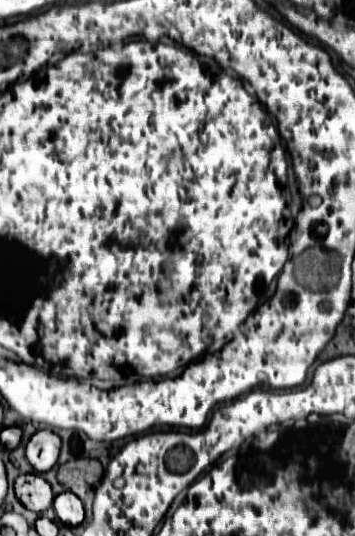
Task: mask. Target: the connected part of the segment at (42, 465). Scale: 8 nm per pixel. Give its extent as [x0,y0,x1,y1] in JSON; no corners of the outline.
[27,430,61,472]

